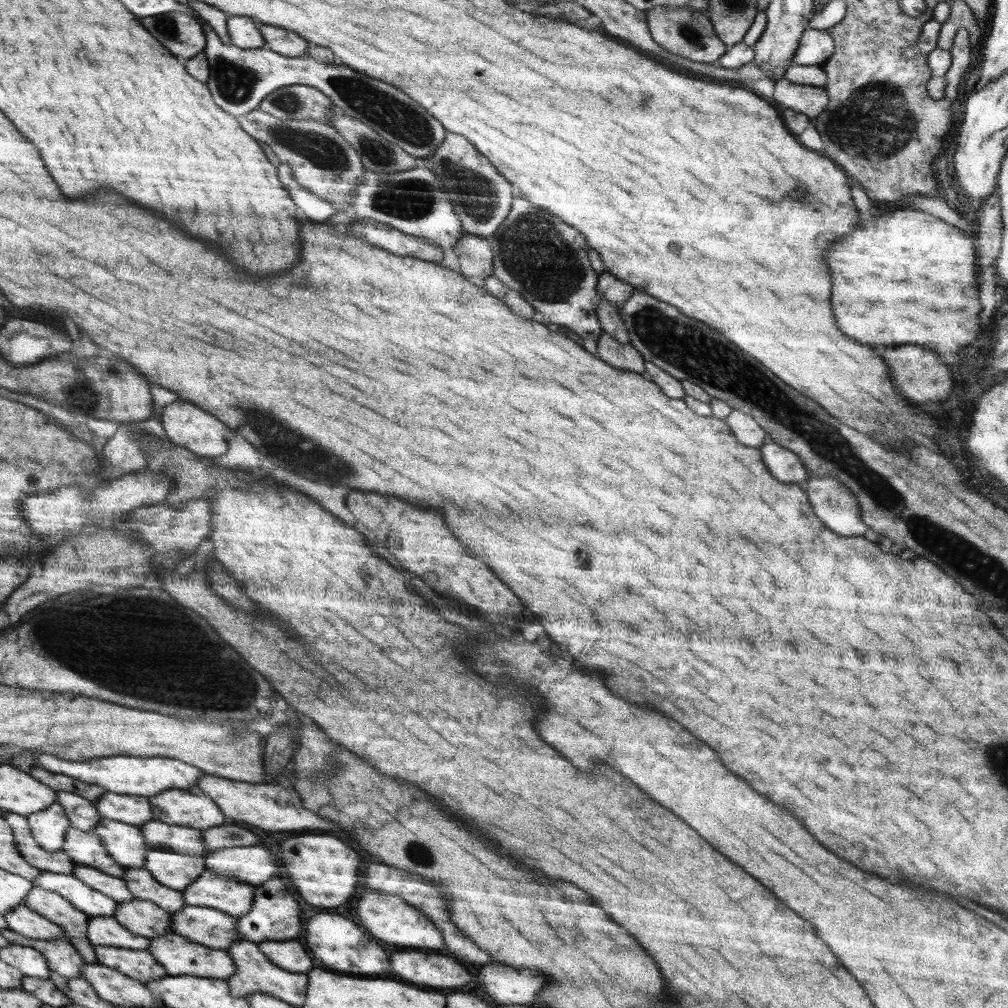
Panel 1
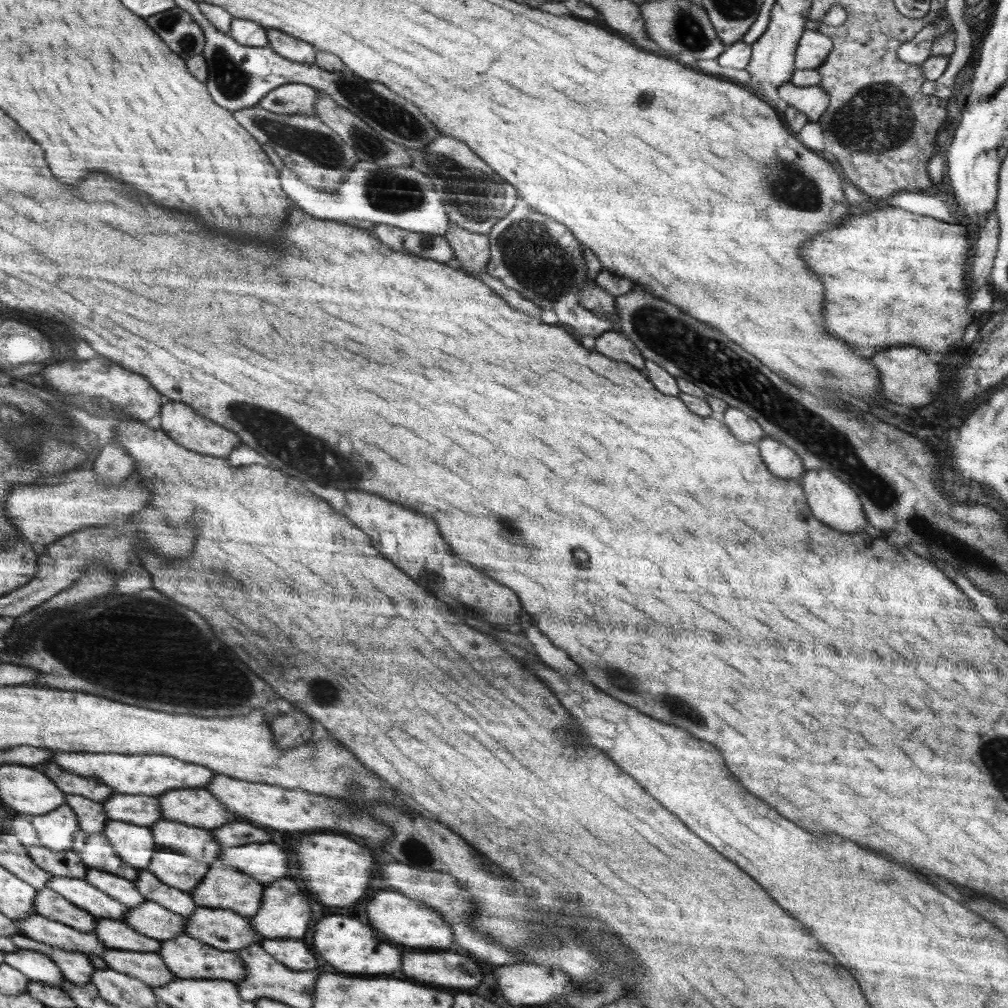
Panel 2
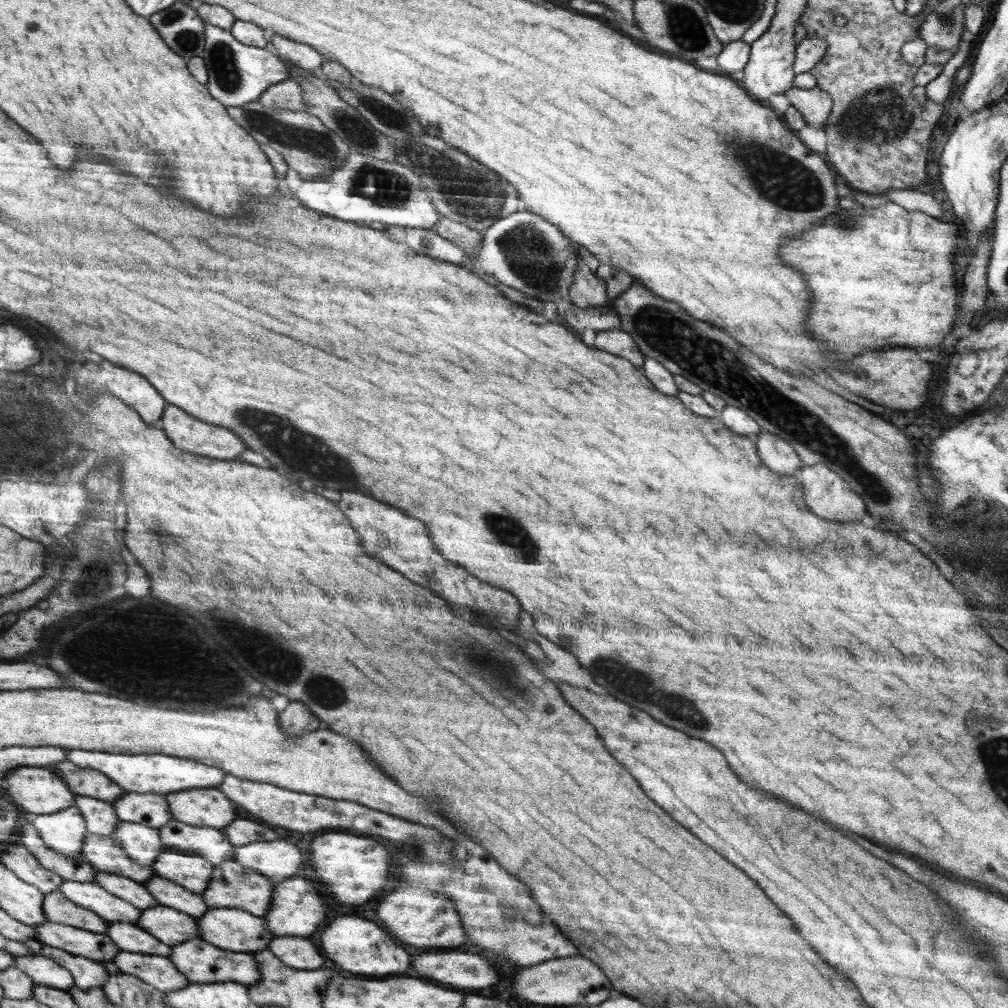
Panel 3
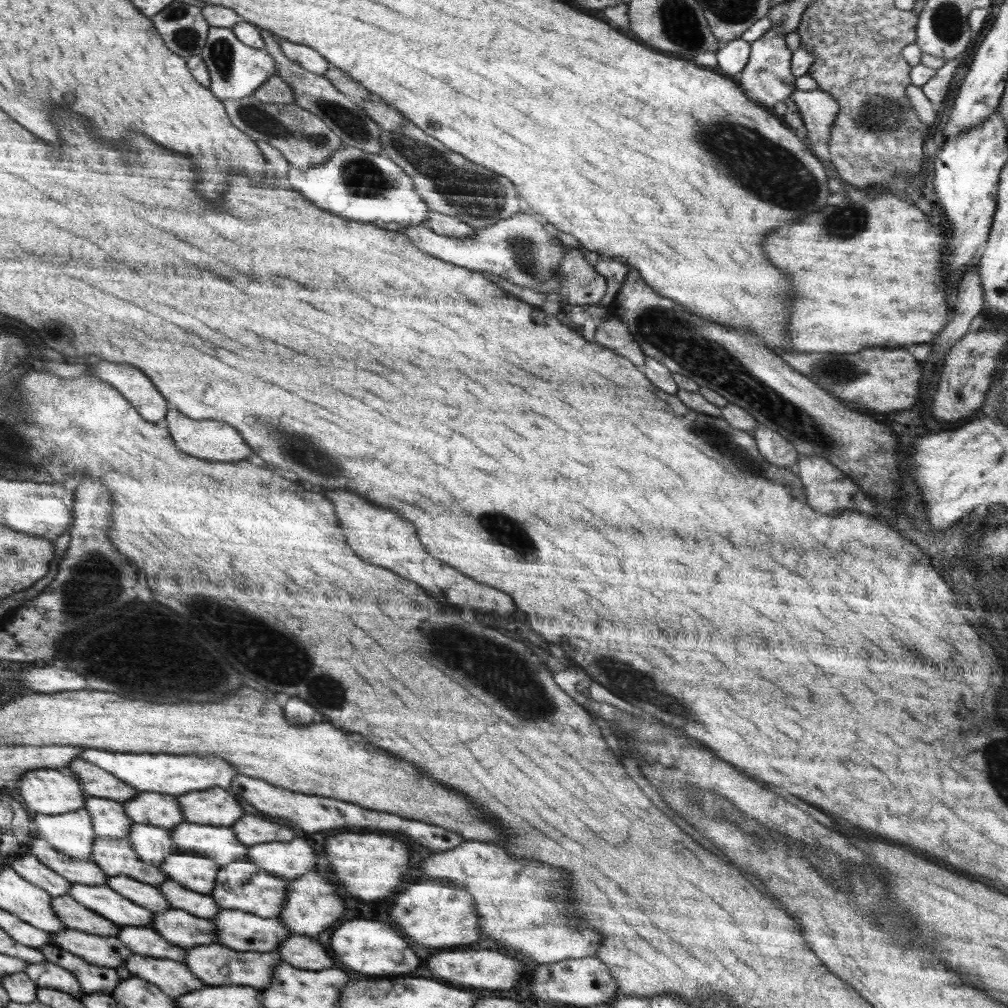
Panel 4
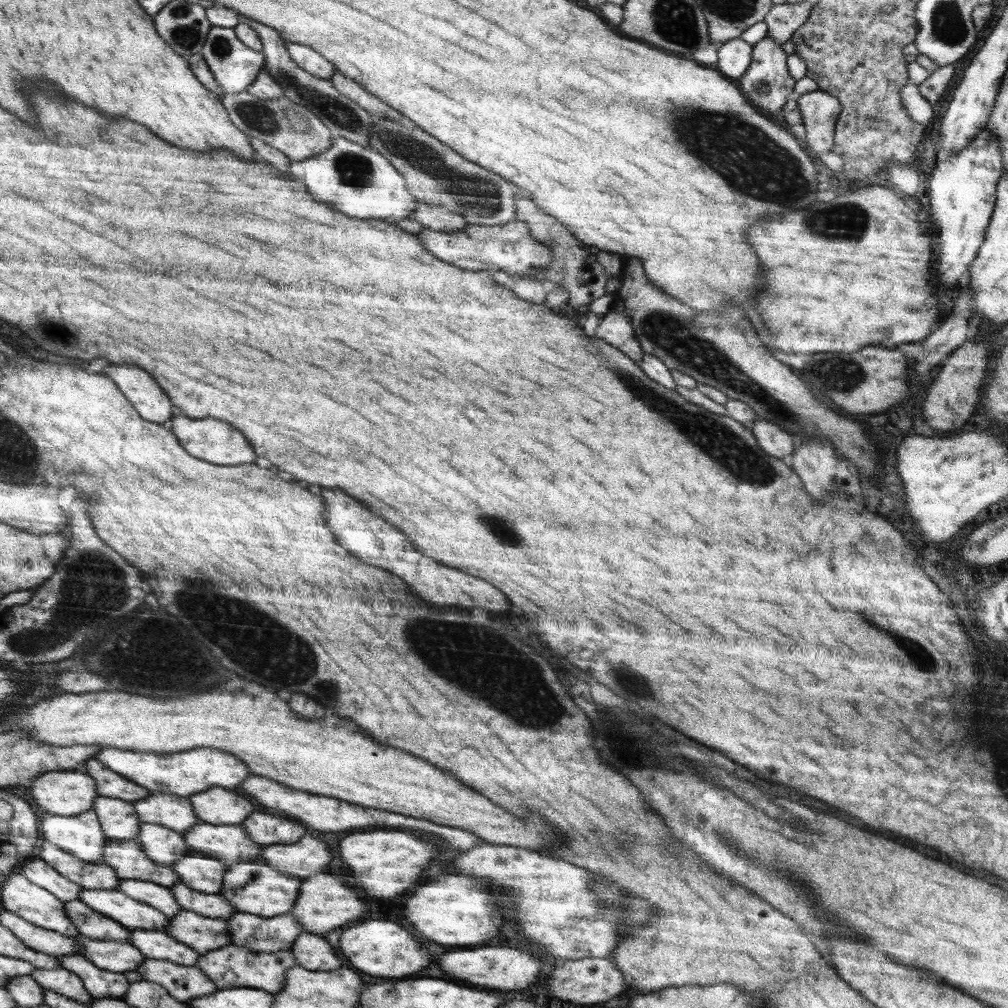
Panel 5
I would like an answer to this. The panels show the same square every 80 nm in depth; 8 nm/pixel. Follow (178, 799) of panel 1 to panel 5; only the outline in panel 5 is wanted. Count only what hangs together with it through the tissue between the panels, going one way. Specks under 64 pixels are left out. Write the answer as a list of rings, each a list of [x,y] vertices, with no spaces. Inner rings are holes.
[[[211,787],[189,797],[196,818],[202,823],[241,825],[254,811],[254,804],[232,790]]]

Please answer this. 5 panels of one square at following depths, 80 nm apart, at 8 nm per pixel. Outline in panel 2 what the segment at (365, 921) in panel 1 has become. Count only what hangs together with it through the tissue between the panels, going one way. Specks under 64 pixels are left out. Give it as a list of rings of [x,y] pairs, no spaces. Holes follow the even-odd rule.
[[[376,889],[368,904],[366,904],[366,914],[370,924],[375,925],[376,930],[385,936],[386,940],[398,944],[399,946],[412,946],[412,948],[442,948],[446,950],[454,943],[452,932],[448,924],[428,906],[418,904],[416,900],[406,898],[400,892],[388,889]]]

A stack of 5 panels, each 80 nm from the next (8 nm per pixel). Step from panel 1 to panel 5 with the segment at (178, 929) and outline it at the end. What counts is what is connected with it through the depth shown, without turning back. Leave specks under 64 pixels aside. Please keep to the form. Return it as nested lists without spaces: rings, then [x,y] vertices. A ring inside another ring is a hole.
[[[236,911],[227,918],[227,927],[231,931],[231,944],[242,948],[250,948],[256,952],[288,951],[295,940],[306,933],[299,920],[289,912],[272,917],[261,917],[252,913]]]

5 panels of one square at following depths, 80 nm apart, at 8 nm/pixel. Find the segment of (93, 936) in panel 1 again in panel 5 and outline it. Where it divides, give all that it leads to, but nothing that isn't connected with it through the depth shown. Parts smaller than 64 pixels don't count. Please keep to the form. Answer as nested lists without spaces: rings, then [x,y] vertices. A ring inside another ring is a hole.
[[[131,929],[129,943],[148,958],[186,966],[195,966],[202,955],[190,945],[182,944],[175,937],[168,936],[164,930]]]

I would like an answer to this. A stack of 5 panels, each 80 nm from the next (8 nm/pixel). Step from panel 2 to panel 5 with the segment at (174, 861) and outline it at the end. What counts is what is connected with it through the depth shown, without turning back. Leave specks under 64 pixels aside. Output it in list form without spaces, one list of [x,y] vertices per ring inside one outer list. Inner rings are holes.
[[[196,852],[171,864],[182,884],[208,894],[222,891],[223,878],[228,866],[216,857]]]

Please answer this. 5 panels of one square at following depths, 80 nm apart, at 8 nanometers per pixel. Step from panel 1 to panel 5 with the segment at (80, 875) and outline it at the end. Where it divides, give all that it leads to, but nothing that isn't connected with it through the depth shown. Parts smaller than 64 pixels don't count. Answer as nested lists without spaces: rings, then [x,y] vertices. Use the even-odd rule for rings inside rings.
[[[123,878],[120,879],[117,890],[132,899],[160,909],[160,912],[166,913],[168,917],[174,916],[182,910],[182,907],[176,903],[174,894],[166,886],[138,879]]]

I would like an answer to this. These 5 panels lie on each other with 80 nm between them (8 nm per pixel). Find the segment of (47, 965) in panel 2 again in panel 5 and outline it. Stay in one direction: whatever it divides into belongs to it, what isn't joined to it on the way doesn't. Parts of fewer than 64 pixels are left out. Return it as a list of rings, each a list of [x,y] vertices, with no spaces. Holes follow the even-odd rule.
[[[64,967],[57,969],[36,968],[30,975],[43,989],[73,998],[87,1006],[94,999],[85,989],[82,979]]]

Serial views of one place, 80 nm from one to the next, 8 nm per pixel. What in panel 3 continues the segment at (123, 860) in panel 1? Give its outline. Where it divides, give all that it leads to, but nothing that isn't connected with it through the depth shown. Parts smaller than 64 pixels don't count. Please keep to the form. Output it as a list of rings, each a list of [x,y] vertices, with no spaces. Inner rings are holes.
[[[120,822],[111,836],[136,864],[151,866],[166,851],[160,830],[144,824]]]

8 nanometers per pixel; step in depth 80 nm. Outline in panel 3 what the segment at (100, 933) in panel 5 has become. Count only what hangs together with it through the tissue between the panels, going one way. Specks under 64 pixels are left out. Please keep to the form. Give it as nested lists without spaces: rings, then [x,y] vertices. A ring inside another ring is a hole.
[[[59,890],[46,894],[43,911],[50,922],[70,925],[93,933],[105,934],[107,931],[109,921],[104,917],[68,901]]]

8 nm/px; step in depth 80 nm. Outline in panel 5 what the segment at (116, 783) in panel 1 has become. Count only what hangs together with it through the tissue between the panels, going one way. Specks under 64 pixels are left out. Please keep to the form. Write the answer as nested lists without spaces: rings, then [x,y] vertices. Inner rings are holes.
[[[104,747],[93,760],[106,768],[140,784],[152,793],[190,797],[211,787],[233,788],[244,782],[252,773],[248,765],[230,752],[219,748],[196,747],[182,752],[138,752],[123,748]]]

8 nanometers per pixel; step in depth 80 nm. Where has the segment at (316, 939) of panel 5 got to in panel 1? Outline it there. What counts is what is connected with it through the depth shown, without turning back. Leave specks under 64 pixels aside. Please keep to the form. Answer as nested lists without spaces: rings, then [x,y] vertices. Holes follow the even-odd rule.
[[[268,940],[258,945],[260,952],[263,952],[276,966],[287,969],[288,972],[306,973],[314,966],[314,960],[306,956],[306,950],[300,942]]]

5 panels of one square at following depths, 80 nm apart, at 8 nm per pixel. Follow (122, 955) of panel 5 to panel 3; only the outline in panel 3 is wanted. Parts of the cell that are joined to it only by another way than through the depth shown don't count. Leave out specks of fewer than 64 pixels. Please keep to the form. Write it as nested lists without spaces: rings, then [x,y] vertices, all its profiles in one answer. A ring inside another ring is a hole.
[[[50,921],[32,927],[35,929],[35,939],[40,943],[73,955],[85,956],[100,964],[113,962],[114,955],[122,951],[104,933],[93,933]]]

